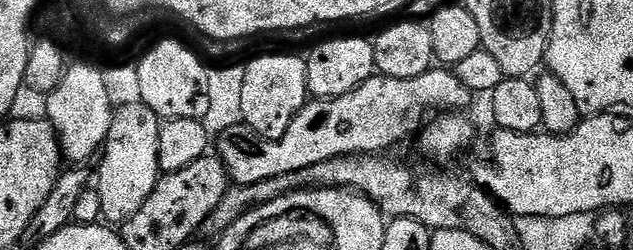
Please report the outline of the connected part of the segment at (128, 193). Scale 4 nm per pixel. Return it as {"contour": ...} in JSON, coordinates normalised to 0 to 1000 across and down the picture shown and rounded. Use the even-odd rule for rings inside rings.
{"contour":[[[213,408],[213,416],[199,416],[194,432],[188,428],[182,444],[180,468],[177,472],[177,504],[171,520],[171,552],[167,556],[166,580],[158,612],[158,644],[161,660],[156,664],[155,688],[152,672],[152,764],[158,776],[158,808],[161,812],[161,880],[174,904],[191,904],[199,892],[202,872],[209,872],[209,856],[215,856],[215,840],[221,840],[221,824],[227,824],[227,808],[239,776],[243,772],[243,752],[250,736],[253,716],[253,676],[250,660],[250,604],[253,600],[253,528],[256,520],[256,496],[253,472],[232,416],[223,408]]]}

